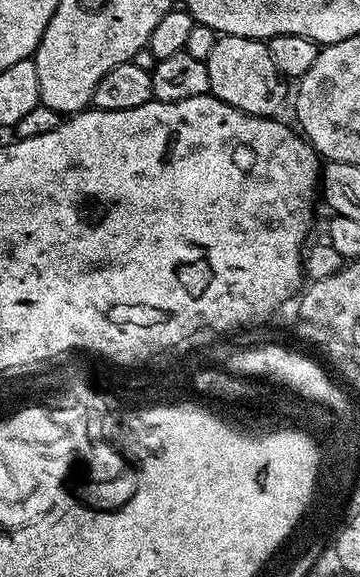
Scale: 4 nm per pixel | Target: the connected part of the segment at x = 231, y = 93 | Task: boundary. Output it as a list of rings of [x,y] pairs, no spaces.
[[[233,34],[219,35],[214,48],[210,48],[207,63],[210,93],[215,98],[259,118],[279,115],[279,110],[284,106],[286,82],[278,68],[274,68],[274,60],[270,60],[267,41]]]

